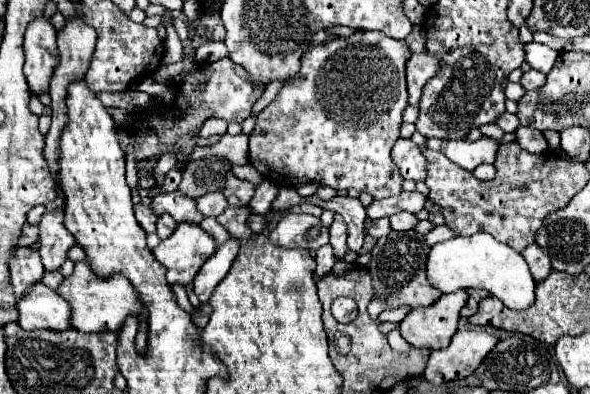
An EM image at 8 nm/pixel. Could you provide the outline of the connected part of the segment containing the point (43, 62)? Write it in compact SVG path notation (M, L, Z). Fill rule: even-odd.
M42 16L30 22L24 36L24 52L26 64L24 74L34 96L48 94L48 86L54 74L54 68L60 62L58 46L56 46L56 30Z

